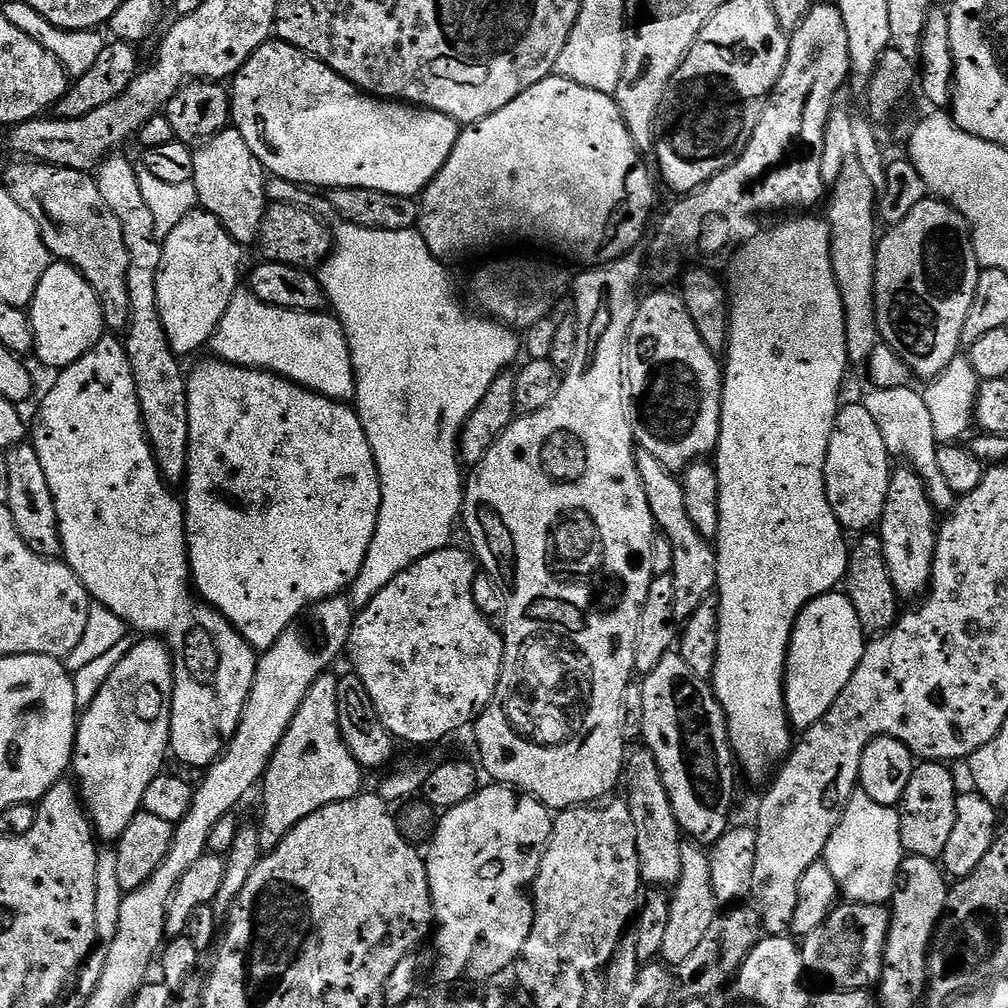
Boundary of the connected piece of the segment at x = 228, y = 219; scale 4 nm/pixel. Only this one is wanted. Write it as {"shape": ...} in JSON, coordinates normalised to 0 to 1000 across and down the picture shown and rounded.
{"shape":[[[227,125],[217,135],[201,140],[191,150],[192,177],[189,183],[194,186],[194,195],[199,207],[220,220],[220,224],[234,237],[235,242],[253,243],[258,233],[258,221],[266,207],[267,176],[256,157],[252,157],[252,149],[244,145],[244,137],[233,125]]]}

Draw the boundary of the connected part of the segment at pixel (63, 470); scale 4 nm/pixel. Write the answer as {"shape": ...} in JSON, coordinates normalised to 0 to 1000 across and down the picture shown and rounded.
{"shape":[[[111,331],[100,333],[99,338],[91,344],[89,349],[77,355],[77,359],[63,366],[57,373],[60,374],[53,379],[52,386],[45,391],[44,398],[40,401],[40,410],[36,413],[36,425],[34,421],[30,429],[30,439],[38,446],[38,454],[42,454],[42,466],[46,466],[46,478],[50,478],[50,486],[54,490],[56,509],[60,515],[60,542],[63,555],[71,563],[73,569],[77,569],[88,592],[98,602],[100,599],[101,602],[108,603],[117,614],[124,615],[131,623],[136,623],[139,629],[146,629],[151,633],[162,633],[165,636],[167,646],[171,648],[171,709],[167,711],[169,746],[172,751],[175,749],[181,757],[188,758],[190,762],[205,763],[222,747],[227,734],[236,724],[236,716],[240,712],[242,701],[248,692],[248,685],[252,681],[255,644],[248,642],[237,625],[216,604],[209,603],[207,599],[197,594],[192,586],[187,566],[187,539],[183,533],[183,502],[178,491],[171,492],[170,486],[167,485],[170,483],[159,471],[155,453],[151,451],[151,441],[147,438],[147,430],[143,428],[143,417],[139,414],[139,396],[135,390],[135,380],[127,358],[124,338]]]}

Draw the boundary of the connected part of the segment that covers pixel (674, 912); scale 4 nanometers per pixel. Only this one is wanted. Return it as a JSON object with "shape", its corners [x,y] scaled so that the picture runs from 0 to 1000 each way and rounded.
{"shape":[[[693,835],[676,836],[677,867],[665,885],[665,915],[657,935],[654,951],[663,958],[673,958],[693,938],[712,907],[712,894],[704,873],[704,845]]]}

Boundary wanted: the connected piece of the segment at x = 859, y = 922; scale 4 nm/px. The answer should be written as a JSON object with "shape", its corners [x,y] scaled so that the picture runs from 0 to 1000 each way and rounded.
{"shape":[[[830,896],[825,906],[812,919],[797,930],[794,945],[799,961],[818,972],[826,981],[864,981],[872,977],[877,961],[877,943],[885,914],[884,904],[875,897]]]}

